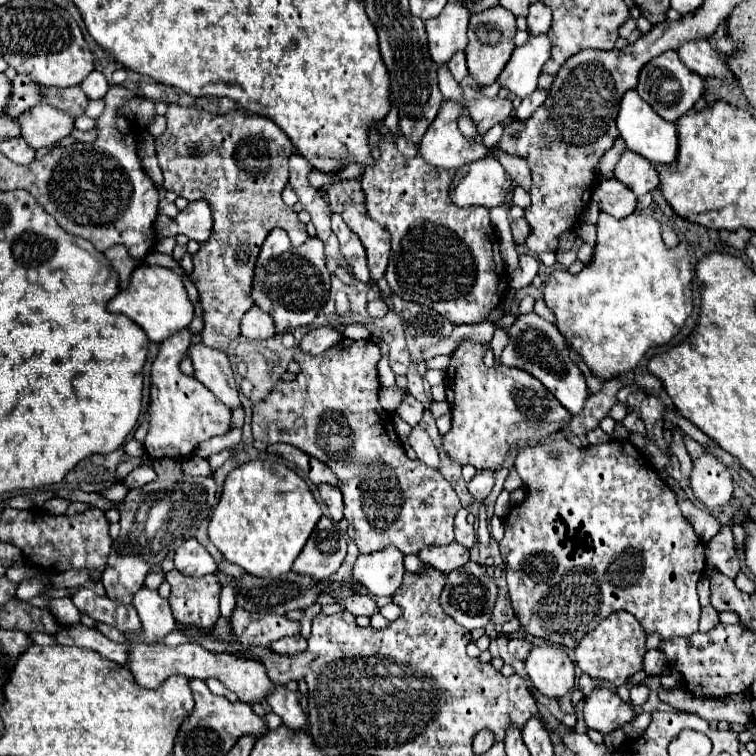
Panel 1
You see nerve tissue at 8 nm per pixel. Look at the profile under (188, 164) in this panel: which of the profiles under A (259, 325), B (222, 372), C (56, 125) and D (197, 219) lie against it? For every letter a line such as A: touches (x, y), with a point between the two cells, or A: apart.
A: touches (240, 321)
B: touches (213, 347)
C: apart
D: touches (211, 214)

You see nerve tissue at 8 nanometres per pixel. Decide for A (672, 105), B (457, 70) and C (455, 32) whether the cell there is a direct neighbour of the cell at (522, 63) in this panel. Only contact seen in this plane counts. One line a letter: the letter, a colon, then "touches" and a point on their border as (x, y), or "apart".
A: apart
B: apart
C: apart

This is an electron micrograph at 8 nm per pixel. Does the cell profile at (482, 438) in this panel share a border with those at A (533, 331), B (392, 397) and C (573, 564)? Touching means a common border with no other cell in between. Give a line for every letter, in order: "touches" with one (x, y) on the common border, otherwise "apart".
A: touches (541, 384)
B: apart
C: touches (535, 443)

